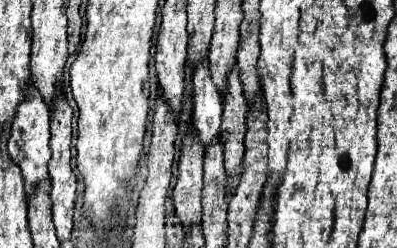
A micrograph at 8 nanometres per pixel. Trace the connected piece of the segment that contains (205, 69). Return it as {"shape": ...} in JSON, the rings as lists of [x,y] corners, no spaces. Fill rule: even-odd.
{"shape":[[[207,57],[199,61],[193,73],[193,127],[199,133],[199,139],[203,145],[209,145],[217,135],[221,127],[221,111],[223,111],[223,99],[215,83],[211,81],[209,61]]]}

